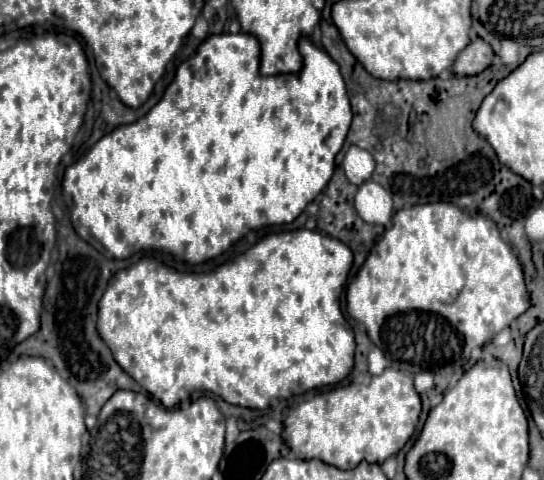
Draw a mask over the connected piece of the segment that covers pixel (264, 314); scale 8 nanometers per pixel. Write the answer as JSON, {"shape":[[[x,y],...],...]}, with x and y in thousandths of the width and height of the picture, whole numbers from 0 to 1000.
{"shape":[[[564,475],[539,479],[539,483],[517,483],[517,488],[494,488],[480,504],[461,513],[454,525],[447,525],[439,538],[432,538],[428,546],[403,554],[395,567],[384,567],[384,571],[325,567],[318,558],[307,558],[307,554],[285,546],[281,538],[259,538],[241,558],[215,567],[208,575],[208,583],[200,588],[197,608],[189,613],[189,621],[182,629],[178,688],[182,688],[186,704],[197,713],[200,729],[208,733],[208,746],[215,750],[215,758],[244,792],[252,792],[281,829],[289,829],[303,850],[322,850],[351,817],[369,813],[369,817],[392,817],[428,846],[491,854],[498,846],[498,833],[509,833],[509,829],[531,833],[535,825],[550,825],[550,821],[561,821],[579,808],[612,804],[645,779],[649,758],[653,758],[653,696],[649,696],[645,679],[638,675],[638,667],[631,663],[627,633],[623,633],[645,550],[649,550],[649,525],[642,521],[638,508],[631,508],[619,496],[608,496],[583,479],[564,479]]]}

